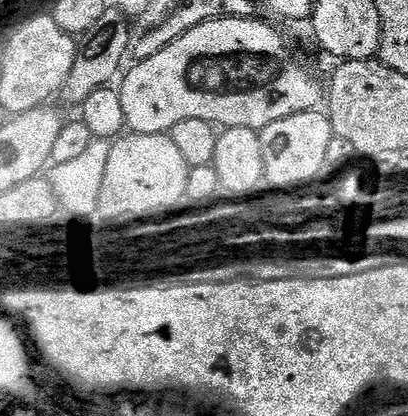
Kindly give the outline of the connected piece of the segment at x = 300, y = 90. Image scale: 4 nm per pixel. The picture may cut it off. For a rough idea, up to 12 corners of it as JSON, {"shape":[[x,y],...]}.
{"shape":[[210,20],[135,63],[125,127],[258,132],[322,82],[275,25]]}

